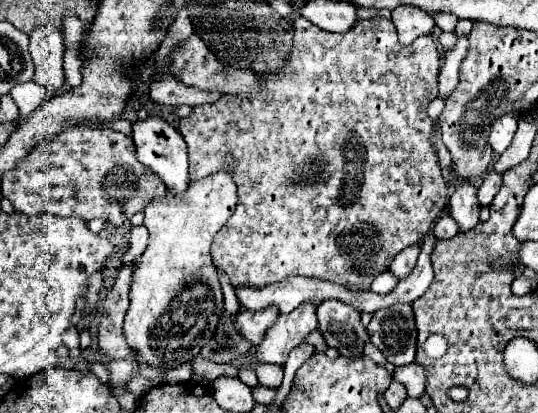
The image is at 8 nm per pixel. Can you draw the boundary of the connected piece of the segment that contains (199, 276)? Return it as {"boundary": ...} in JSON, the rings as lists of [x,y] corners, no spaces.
{"boundary":[[[228,155],[220,171],[190,181],[182,195],[168,189],[164,197],[152,199],[144,209],[144,225],[150,231],[150,239],[134,269],[130,307],[124,319],[124,335],[128,345],[138,353],[140,363],[162,369],[180,367],[192,361],[208,343],[208,337],[214,335],[224,309],[218,271],[210,257],[210,243],[236,207],[232,171],[234,159]]]}

